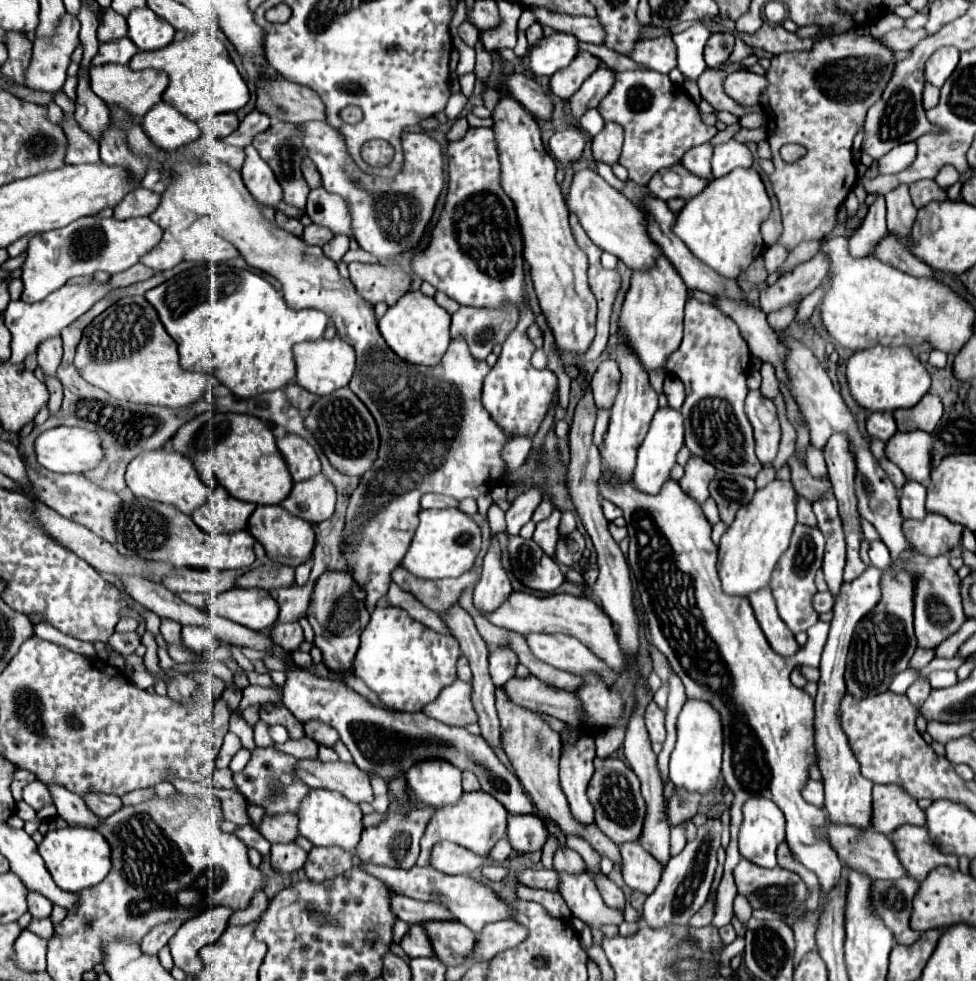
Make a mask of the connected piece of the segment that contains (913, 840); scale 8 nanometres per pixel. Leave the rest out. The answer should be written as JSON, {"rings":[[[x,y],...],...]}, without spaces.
{"rings":[[[902,825],[892,833],[892,841],[898,853],[900,865],[904,867],[906,875],[916,881],[924,881],[926,875],[938,865],[946,865],[950,869],[958,867],[958,857],[940,853],[930,841],[926,827]]]}

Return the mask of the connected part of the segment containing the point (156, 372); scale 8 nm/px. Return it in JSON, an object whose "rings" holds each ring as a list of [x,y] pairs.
{"rings":[[[122,297],[118,303],[100,313],[86,329],[82,331],[82,339],[76,349],[74,367],[90,385],[100,387],[116,399],[132,401],[132,403],[148,403],[160,407],[186,407],[204,397],[204,393],[212,387],[212,377],[206,373],[184,371],[178,363],[176,343],[170,335],[166,335],[154,307],[144,297]]]}

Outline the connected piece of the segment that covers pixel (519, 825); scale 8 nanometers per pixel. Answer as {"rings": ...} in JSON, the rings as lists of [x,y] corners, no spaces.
{"rings":[[[510,815],[508,817],[508,839],[520,853],[540,851],[548,839],[548,827],[536,815]]]}

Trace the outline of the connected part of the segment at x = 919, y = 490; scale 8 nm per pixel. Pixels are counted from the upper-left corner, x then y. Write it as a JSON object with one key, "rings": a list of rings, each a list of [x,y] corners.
{"rings":[[[908,481],[900,495],[900,511],[904,519],[924,519],[926,517],[926,489],[920,483]]]}

